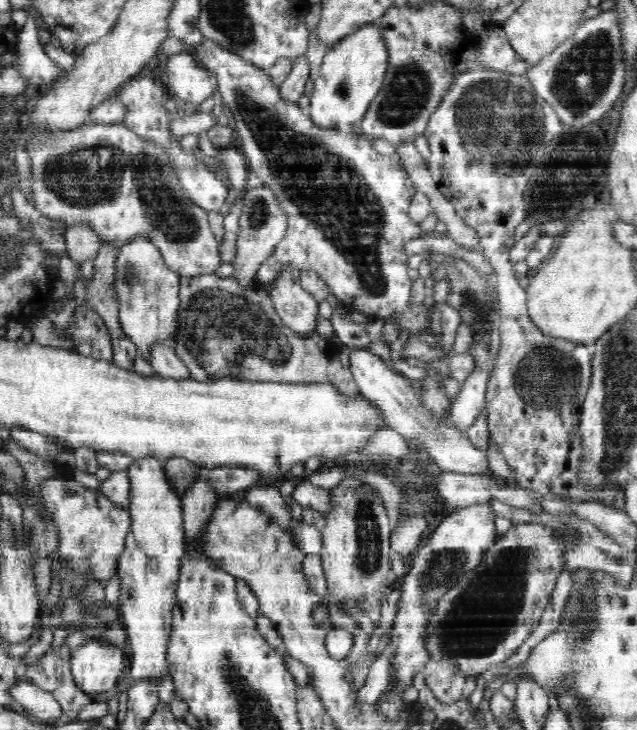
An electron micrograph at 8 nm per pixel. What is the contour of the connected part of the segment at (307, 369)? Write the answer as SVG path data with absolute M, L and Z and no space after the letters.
M217 274L205 276L184 277L180 275L180 310L179 310L179 340L172 347L172 351L182 360L189 370L189 378L200 382L212 382L225 378L253 383L298 383L298 382L324 382L336 387L337 394L343 398L362 398L358 385L353 379L351 370L344 367L332 352L329 341L314 332L305 339L297 335L291 328L284 326L284 320L276 313L269 293L256 286L244 289L242 294L230 304L230 314L226 312L224 318L224 292L234 292L234 288L241 289L241 285L232 278L221 278Z

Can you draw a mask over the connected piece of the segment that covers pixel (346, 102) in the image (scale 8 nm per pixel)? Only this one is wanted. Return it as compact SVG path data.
M365 24L352 32L325 52L310 97L312 122L323 130L336 130L338 126L350 126L362 120L370 103L381 91L387 71L388 51L376 24Z

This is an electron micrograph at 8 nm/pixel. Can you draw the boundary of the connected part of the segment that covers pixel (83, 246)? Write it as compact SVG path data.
M76 224L65 231L66 252L69 258L84 264L84 262L94 260L99 254L99 248L102 246L100 237L96 231L91 230L85 224Z

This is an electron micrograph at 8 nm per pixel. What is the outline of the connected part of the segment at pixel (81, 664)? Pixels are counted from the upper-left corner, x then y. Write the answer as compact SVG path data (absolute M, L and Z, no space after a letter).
M88 641L71 652L69 670L76 684L86 693L107 693L116 686L124 668L124 653L106 642Z

